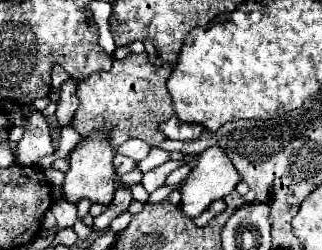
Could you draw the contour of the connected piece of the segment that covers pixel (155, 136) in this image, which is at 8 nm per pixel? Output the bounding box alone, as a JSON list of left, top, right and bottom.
[73,52,175,148]

